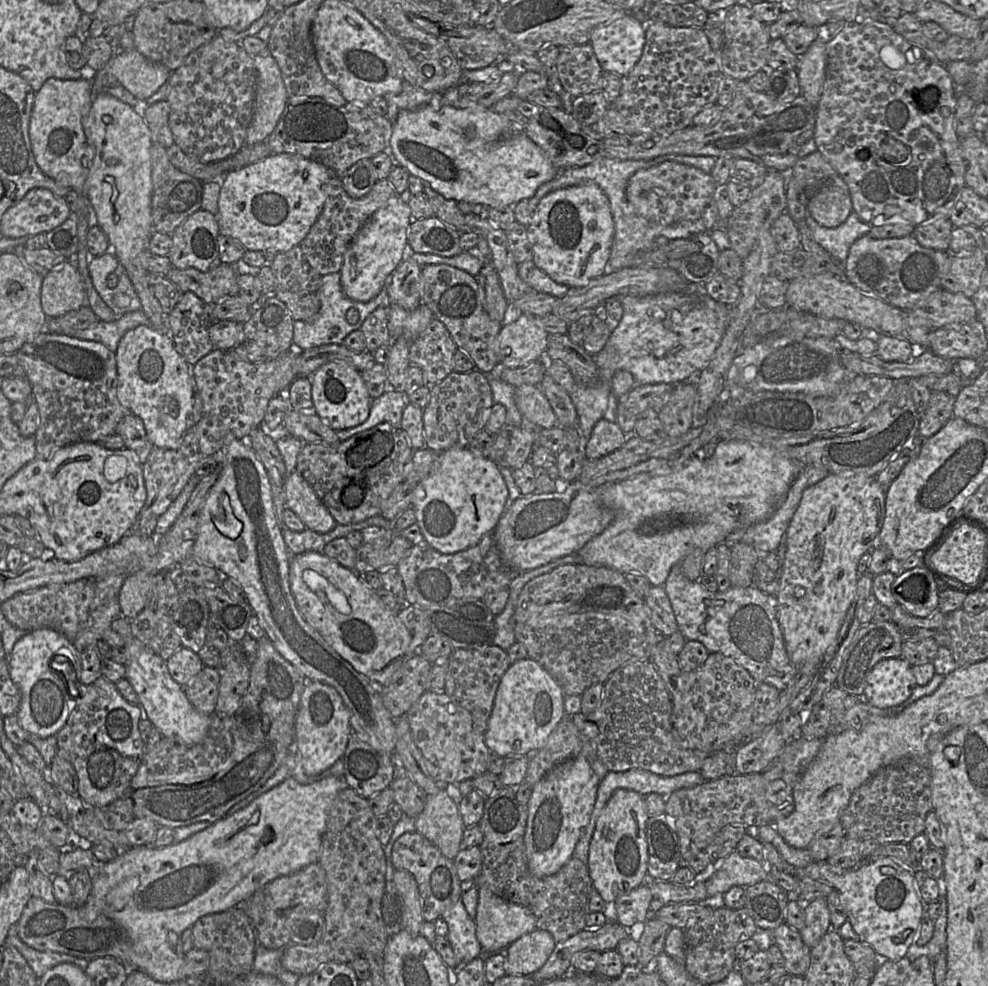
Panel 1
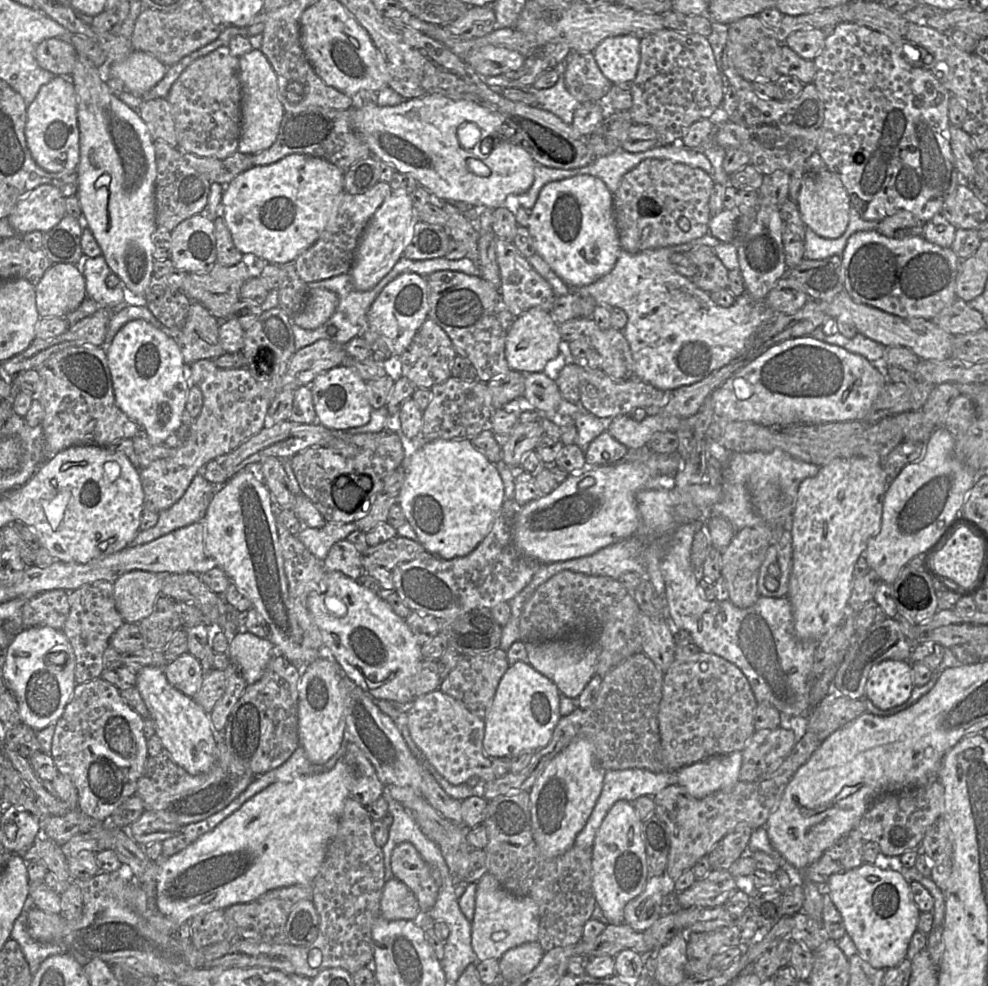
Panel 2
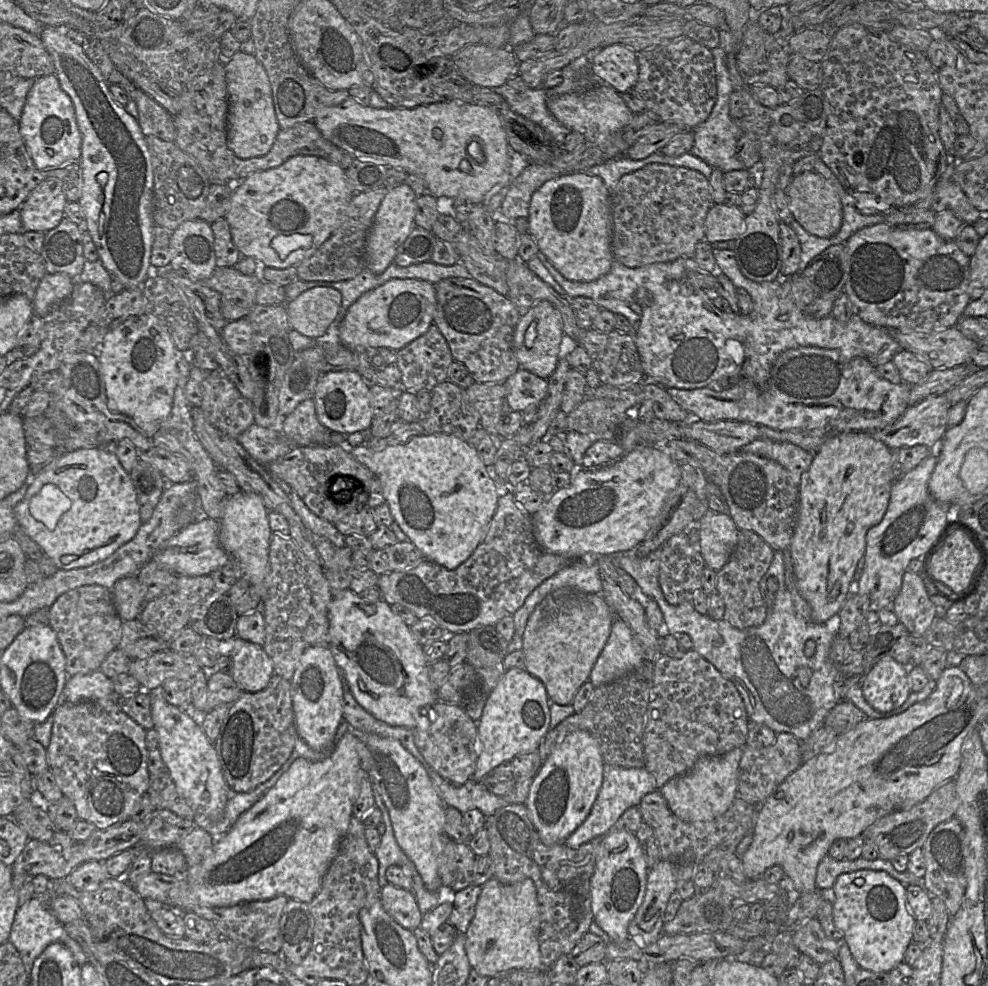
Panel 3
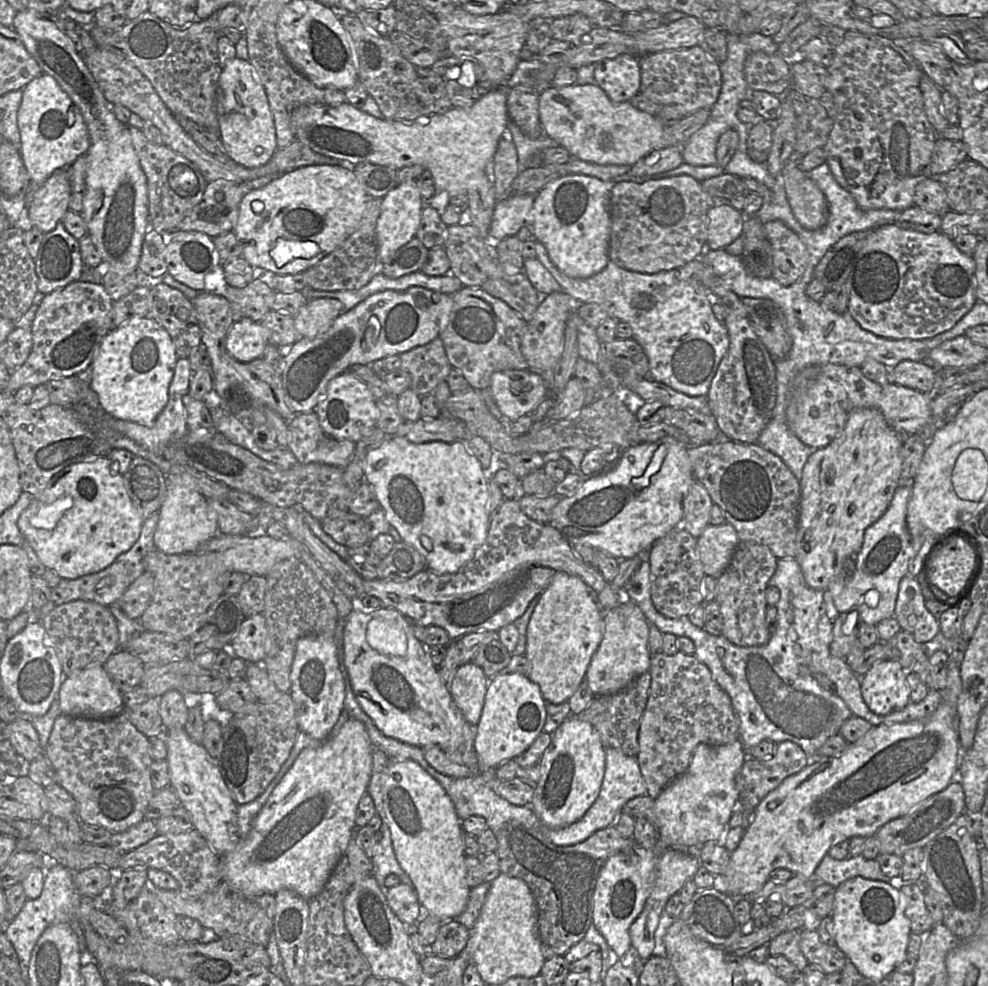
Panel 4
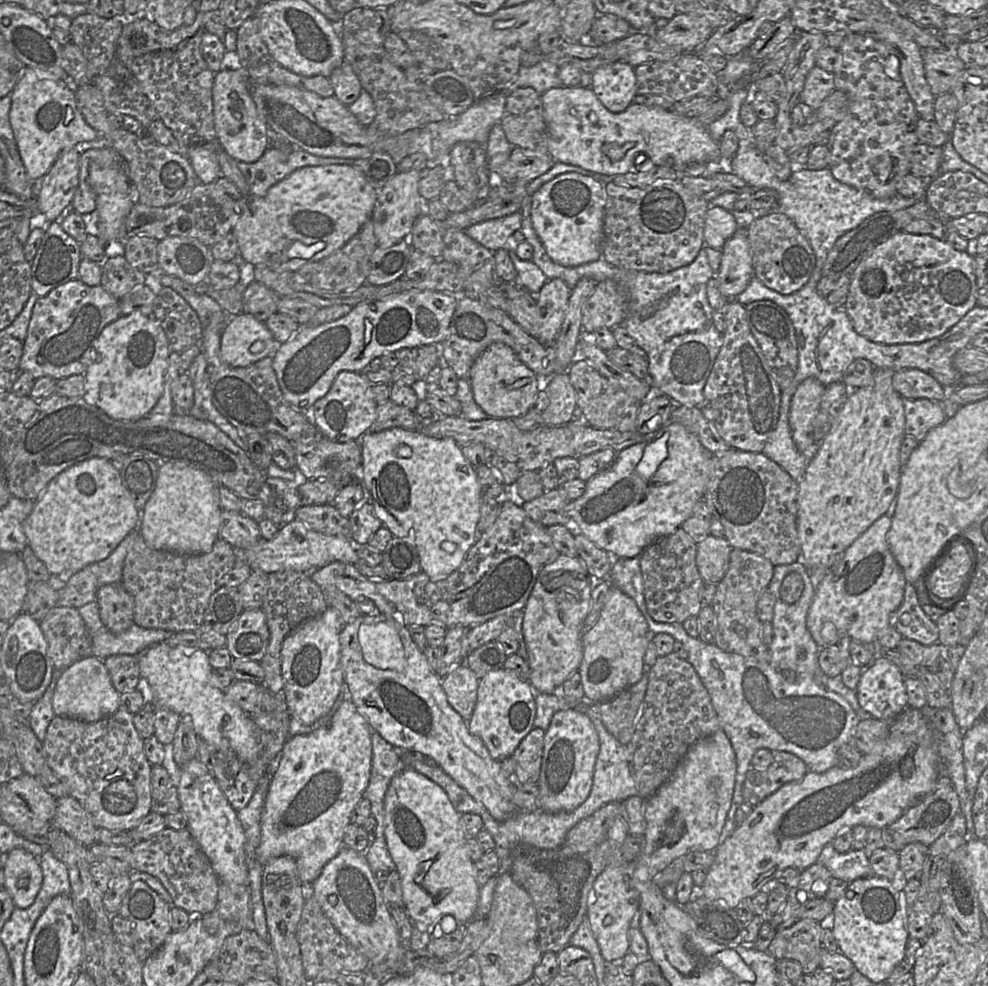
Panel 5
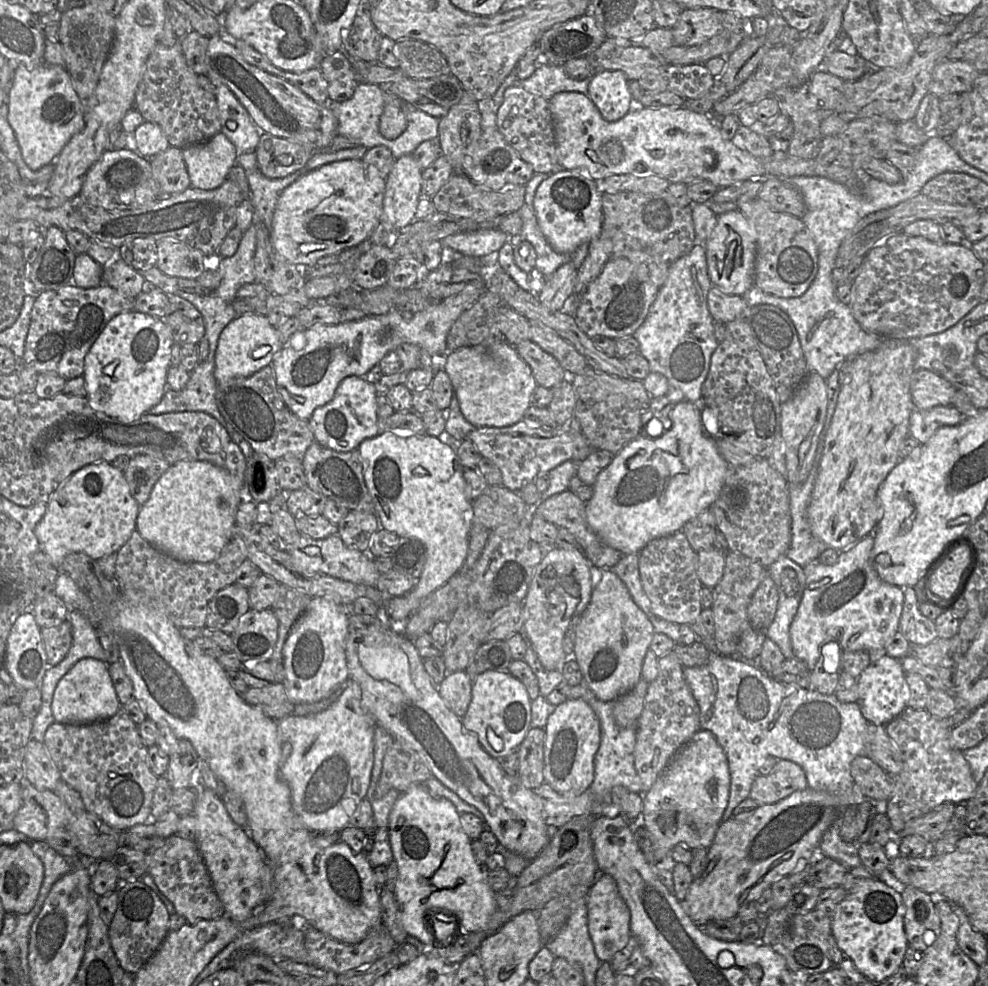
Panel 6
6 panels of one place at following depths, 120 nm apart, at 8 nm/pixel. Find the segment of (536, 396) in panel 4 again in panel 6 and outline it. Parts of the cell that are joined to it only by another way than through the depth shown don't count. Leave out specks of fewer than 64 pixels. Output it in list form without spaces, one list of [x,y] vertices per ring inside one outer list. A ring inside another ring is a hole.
[[[507,342],[462,347],[448,356],[444,371],[451,380],[463,416],[476,428],[503,428],[521,421],[538,386],[530,367]]]

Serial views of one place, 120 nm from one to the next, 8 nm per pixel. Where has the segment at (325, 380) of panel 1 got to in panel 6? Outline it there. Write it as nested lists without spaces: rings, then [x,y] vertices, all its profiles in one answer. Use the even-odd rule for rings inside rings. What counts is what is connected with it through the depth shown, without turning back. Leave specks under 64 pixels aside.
[[[348,376],[338,385],[333,399],[314,410],[309,425],[314,440],[321,446],[337,452],[358,449],[360,443],[378,435],[377,391],[362,377]]]

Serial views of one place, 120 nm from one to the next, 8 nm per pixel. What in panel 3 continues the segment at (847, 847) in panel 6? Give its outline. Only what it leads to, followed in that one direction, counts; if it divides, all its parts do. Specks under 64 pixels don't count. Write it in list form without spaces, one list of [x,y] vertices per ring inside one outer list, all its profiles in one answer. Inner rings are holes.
[[[828,854],[822,859],[817,868],[815,880],[817,890],[830,893],[839,875],[865,869],[887,872],[904,886],[917,885],[925,890],[923,878],[916,878],[908,871],[896,871],[889,860],[877,858],[876,860],[870,861],[860,857],[854,861],[845,859],[837,861],[828,856]]]

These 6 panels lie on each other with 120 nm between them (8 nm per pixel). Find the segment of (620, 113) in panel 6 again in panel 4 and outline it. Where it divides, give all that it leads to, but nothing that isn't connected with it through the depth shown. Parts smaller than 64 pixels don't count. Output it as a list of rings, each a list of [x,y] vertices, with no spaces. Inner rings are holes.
[[[622,54],[599,61],[595,64],[594,80],[611,101],[629,101],[640,89],[639,58]]]

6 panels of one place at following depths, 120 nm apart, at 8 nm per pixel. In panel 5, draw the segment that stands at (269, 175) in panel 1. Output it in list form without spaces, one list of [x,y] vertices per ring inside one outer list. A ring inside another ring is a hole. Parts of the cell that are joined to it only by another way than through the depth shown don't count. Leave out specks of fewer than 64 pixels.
[[[352,165],[305,166],[273,185],[266,196],[242,196],[232,233],[238,241],[239,257],[253,265],[265,265],[277,272],[296,272],[305,264],[320,261],[344,246],[370,218],[378,191]]]

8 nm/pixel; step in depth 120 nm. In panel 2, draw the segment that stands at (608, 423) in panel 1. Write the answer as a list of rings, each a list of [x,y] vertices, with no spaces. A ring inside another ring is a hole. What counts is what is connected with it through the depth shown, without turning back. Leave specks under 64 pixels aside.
[[[605,431],[589,444],[585,463],[586,466],[612,465],[623,460],[627,453],[628,448]]]

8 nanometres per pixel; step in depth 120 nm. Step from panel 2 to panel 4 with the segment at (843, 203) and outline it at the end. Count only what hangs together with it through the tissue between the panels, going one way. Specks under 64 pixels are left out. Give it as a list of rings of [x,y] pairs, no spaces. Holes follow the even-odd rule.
[[[785,163],[779,179],[793,215],[808,230],[824,226],[828,218],[826,198],[817,184],[792,163]]]

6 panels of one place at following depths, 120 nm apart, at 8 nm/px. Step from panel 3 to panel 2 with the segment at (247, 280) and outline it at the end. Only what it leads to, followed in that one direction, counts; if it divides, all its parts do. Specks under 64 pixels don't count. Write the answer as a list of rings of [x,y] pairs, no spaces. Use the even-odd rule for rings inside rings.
[[[242,261],[234,266],[216,262],[206,274],[188,273],[183,292],[222,321],[233,313],[233,306],[240,300],[240,289],[249,278],[250,270]]]

